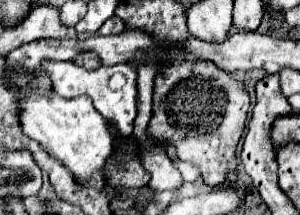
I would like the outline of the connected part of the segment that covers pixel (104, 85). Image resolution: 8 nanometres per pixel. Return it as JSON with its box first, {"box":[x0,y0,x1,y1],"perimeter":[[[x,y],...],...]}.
{"box":[41,60,138,137],"perimeter":[[[44,60],[41,70],[52,72],[53,89],[60,96],[90,96],[94,102],[94,108],[100,110],[100,114],[110,120],[116,126],[123,137],[129,137],[134,128],[134,120],[138,114],[138,62],[122,62],[116,66],[98,66],[94,70],[86,70],[72,61]]]}

